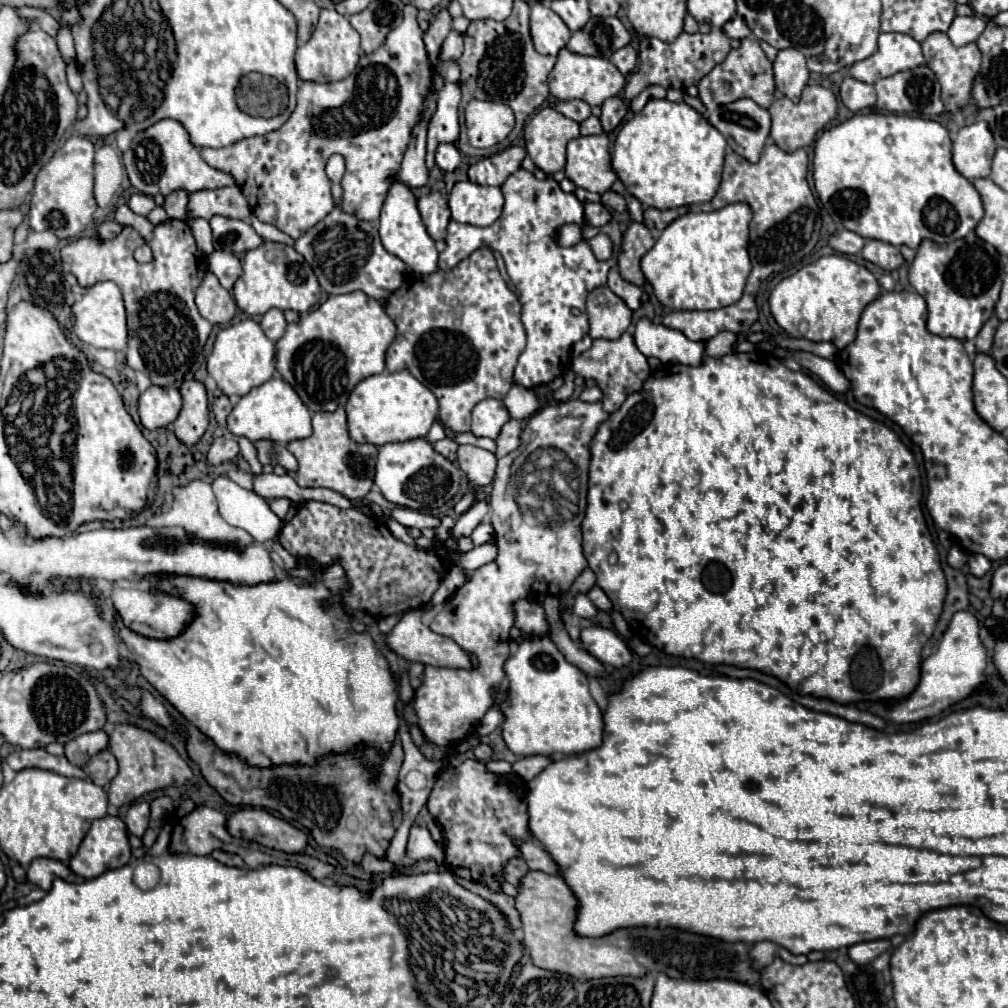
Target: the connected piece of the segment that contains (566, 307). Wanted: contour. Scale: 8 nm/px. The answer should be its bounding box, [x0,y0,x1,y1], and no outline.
[439,168,621,388]

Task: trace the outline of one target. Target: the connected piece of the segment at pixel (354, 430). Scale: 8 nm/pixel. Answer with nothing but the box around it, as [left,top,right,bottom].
[347,370,437,446]

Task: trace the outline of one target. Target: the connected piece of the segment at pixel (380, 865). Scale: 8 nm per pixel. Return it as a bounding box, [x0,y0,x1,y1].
[361,854,395,874]

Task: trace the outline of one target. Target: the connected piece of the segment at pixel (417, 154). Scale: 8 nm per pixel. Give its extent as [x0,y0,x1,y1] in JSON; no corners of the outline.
[397,74,443,188]

